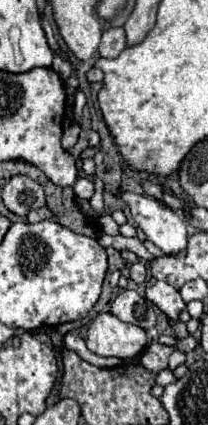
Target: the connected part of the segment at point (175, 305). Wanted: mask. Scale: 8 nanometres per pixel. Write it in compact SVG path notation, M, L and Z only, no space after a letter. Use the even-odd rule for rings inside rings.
M148 279L146 283L146 297L174 323L178 323L180 313L186 309L186 303L180 297L180 291L176 287L172 287L170 283L164 281L156 281L156 279Z

